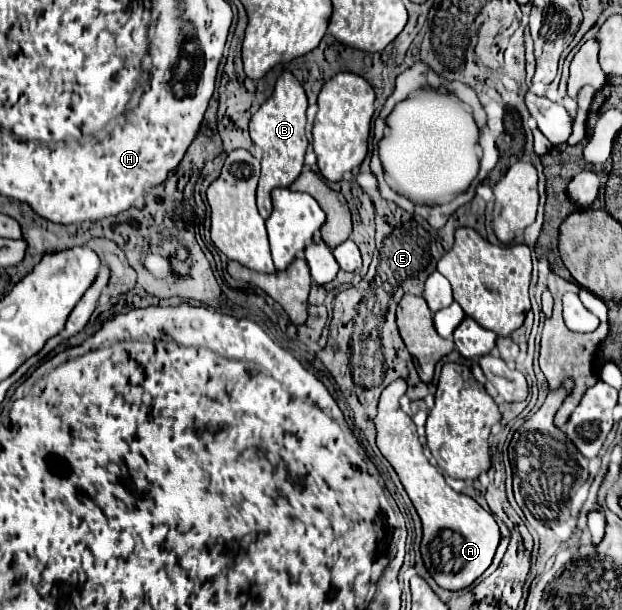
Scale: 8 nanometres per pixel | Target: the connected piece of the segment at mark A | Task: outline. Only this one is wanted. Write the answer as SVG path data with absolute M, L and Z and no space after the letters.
M395 379L393 383L389 383L383 389L383 393L379 397L379 413L375 417L377 447L379 447L381 455L391 463L395 473L399 475L409 499L413 501L413 505L415 505L415 509L421 517L421 523L423 523L421 555L423 555L425 567L429 569L431 577L437 581L439 587L449 589L449 591L459 591L459 589L469 587L491 565L495 549L499 545L499 527L497 527L497 523L495 523L495 519L489 511L485 511L471 497L463 495L463 489L466 488L464 486L473 484L472 480L449 477L437 467L437 461L431 455L431 451L429 451L429 454L425 454L425 449L419 443L419 435L417 435L417 427L415 427L413 419L399 407L399 399L405 395L405 391L407 391L407 381L405 379Z

